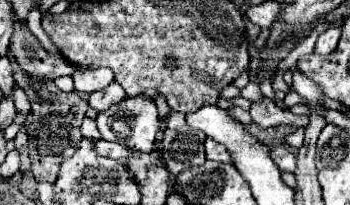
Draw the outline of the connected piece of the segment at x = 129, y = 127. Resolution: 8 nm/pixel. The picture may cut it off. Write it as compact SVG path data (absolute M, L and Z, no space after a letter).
M141 95L125 97L111 111L99 113L97 127L105 141L125 143L135 153L149 153L155 147L155 133L159 129L157 107Z

